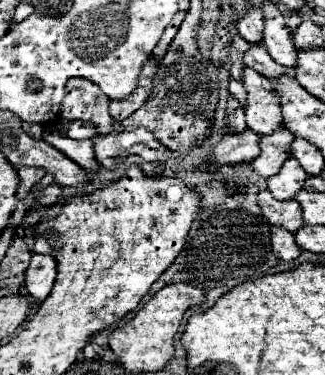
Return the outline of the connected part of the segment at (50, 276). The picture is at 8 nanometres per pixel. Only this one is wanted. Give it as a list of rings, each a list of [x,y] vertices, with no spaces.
[[[33,254],[31,264],[25,272],[25,288],[35,302],[43,302],[53,290],[57,276],[57,264],[53,258],[43,254]]]

